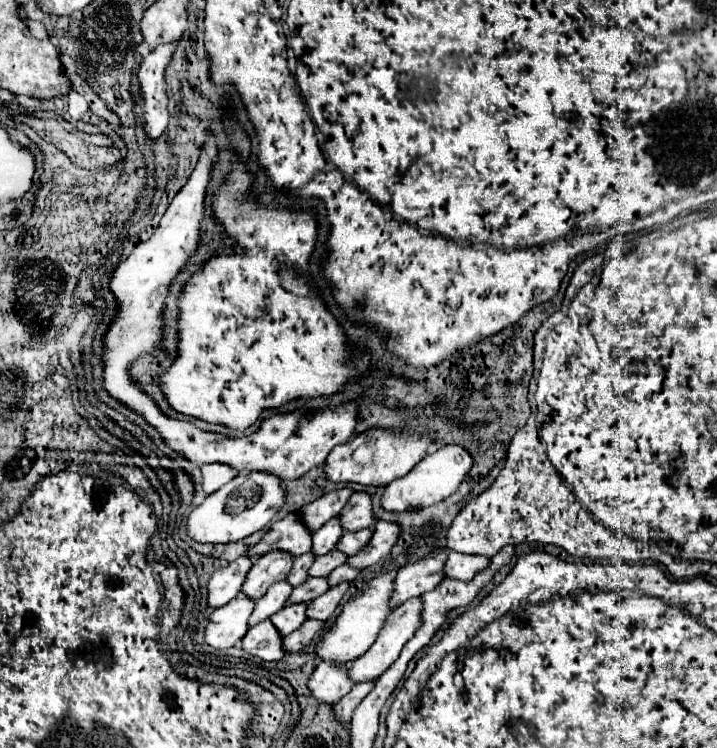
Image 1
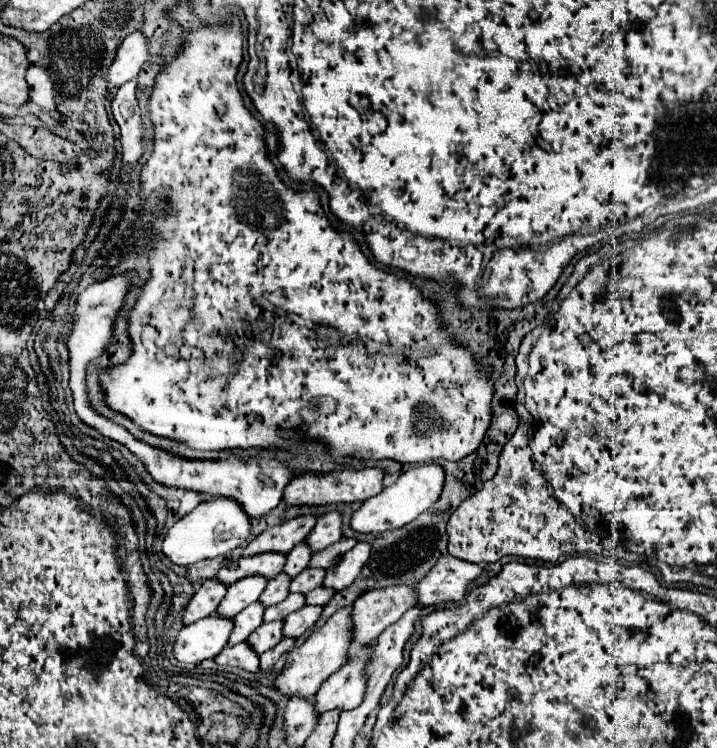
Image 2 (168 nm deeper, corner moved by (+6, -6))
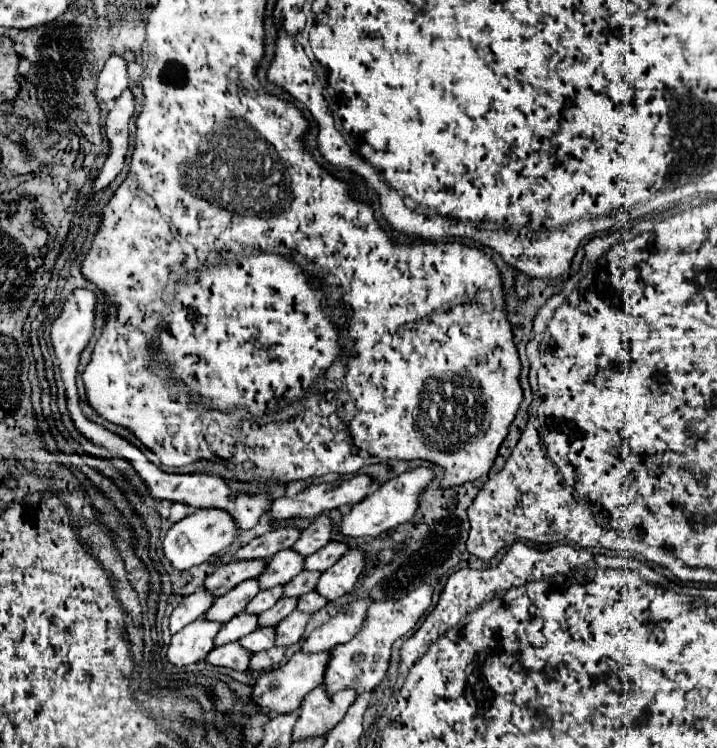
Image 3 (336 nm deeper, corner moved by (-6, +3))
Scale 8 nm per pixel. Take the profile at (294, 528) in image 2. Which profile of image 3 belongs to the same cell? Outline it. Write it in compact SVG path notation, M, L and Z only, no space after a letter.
M280 527L274 531L268 531L256 539L252 539L248 545L240 547L234 553L234 559L238 561L250 561L250 559L270 559L274 553L282 549L290 549L292 543L296 543L300 531L294 527Z

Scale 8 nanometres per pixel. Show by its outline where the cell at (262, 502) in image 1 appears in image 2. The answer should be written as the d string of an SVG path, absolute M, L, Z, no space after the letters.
M218 496L214 500L202 502L196 506L190 514L182 516L168 532L162 544L162 552L174 562L174 564L194 564L204 558L216 558L216 556L230 556L230 552L238 546L242 546L250 532L254 528L254 520L244 512L242 504L234 498Z

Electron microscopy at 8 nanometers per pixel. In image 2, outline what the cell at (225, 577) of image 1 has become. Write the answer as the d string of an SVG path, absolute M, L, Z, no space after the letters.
M218 578L204 580L184 610L184 624L192 624L200 618L214 614L218 604L222 602L226 590L228 590L228 586L224 582L220 582Z

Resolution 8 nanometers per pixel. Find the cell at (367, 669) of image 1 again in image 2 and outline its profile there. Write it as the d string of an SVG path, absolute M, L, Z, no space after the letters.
M372 644L360 646L360 650L346 662L336 674L332 674L316 692L316 710L322 714L332 708L352 710L360 704L366 690L366 666L372 654Z

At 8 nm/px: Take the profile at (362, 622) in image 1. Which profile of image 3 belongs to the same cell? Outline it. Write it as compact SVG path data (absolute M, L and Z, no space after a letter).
M298 651L298 653L292 655L292 659L286 665L264 673L254 683L254 689L252 689L252 703L258 707L256 713L262 713L262 715L272 715L272 713L284 715L284 713L296 711L300 707L300 699L304 699L304 695L308 691L312 691L314 687L322 685L326 657L328 657L326 651L320 653L320 655L304 655L302 651Z

